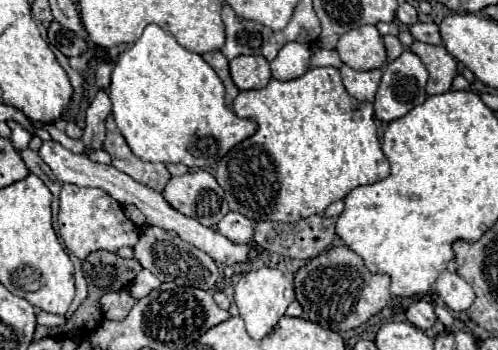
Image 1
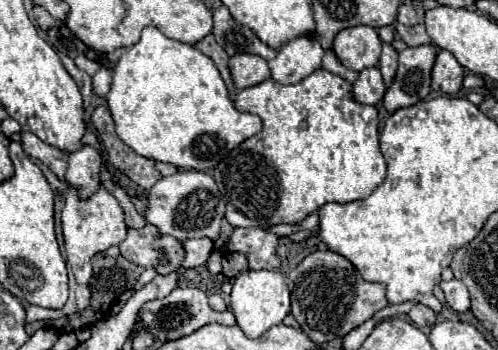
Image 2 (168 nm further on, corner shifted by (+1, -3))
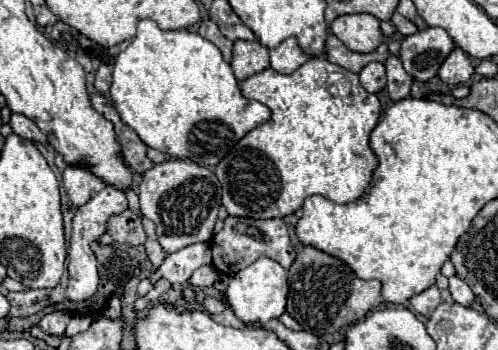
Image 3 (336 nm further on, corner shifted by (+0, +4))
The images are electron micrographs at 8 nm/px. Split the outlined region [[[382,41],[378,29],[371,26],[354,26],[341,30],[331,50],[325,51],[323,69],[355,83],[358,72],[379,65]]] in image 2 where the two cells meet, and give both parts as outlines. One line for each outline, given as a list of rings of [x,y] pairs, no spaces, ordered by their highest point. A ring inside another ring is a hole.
[[[354,26],[341,30],[333,41],[333,52],[341,64],[354,72],[379,65],[382,41],[378,29]]]
[[[333,49],[325,51],[322,60],[323,69],[336,74],[336,76],[341,76],[349,83],[355,83],[357,77],[359,76],[358,72],[354,72],[354,70],[349,70],[341,64],[340,60],[337,59],[337,55],[334,54]]]

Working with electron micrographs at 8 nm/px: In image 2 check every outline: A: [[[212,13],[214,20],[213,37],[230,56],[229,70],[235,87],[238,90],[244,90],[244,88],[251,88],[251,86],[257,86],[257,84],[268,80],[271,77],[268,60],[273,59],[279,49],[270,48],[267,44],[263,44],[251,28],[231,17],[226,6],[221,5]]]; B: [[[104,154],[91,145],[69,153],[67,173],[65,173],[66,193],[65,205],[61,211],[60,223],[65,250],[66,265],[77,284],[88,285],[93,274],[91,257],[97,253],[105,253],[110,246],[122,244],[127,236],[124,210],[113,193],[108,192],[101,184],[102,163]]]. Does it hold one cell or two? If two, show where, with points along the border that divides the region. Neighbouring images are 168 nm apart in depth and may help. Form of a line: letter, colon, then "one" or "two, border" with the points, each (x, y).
A: two, border (230, 57), (239, 53), (254, 53), (267, 60)
B: two, border (100, 183), (86, 197), (80, 195), (72, 185), (68, 186)

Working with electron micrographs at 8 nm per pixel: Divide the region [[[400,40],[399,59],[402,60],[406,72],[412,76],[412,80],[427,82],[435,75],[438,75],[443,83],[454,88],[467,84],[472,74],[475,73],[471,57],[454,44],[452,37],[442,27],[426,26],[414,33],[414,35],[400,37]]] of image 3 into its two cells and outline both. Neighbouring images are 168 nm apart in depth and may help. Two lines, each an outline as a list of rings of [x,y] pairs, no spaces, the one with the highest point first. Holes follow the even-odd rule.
[[[426,26],[414,35],[400,37],[399,59],[412,80],[427,82],[437,75],[440,66],[457,47],[442,27]]]
[[[458,46],[446,57],[439,71],[437,71],[441,81],[451,88],[467,84],[473,73],[475,73],[475,67],[473,67],[471,57]]]

